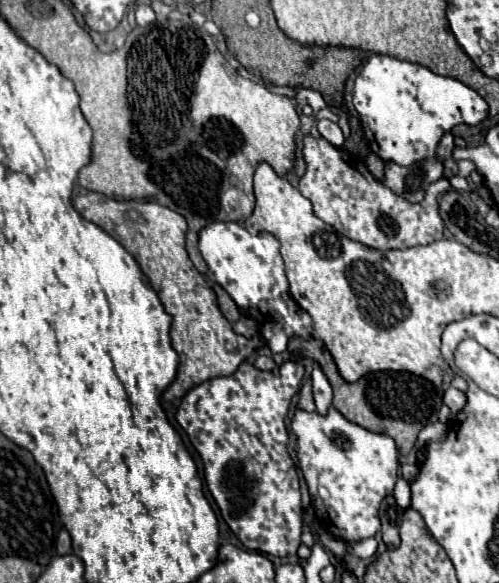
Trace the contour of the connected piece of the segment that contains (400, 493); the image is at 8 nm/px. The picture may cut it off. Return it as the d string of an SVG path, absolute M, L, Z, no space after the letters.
M399 477L397 479L397 485L395 485L395 499L397 499L397 503L401 505L401 507L409 507L409 497L411 497L411 491L409 491L409 483L403 479L403 477Z

